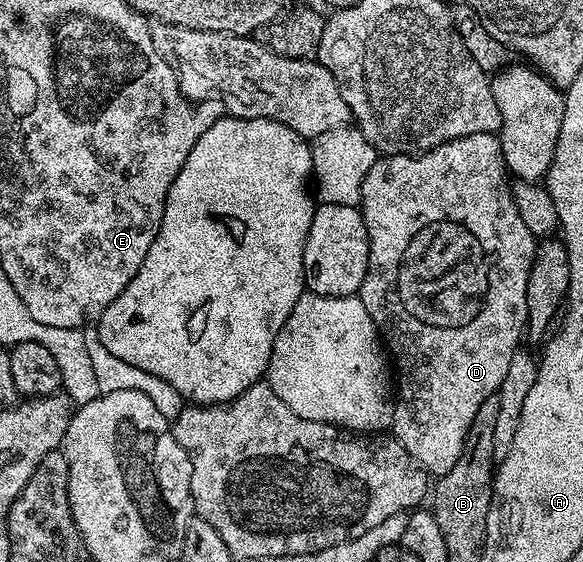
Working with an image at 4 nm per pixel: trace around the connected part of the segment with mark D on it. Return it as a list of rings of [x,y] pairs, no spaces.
[[[470,133],[470,137],[458,137],[425,151],[422,155],[385,155],[377,158],[370,173],[366,173],[366,181],[362,181],[359,208],[368,234],[368,268],[358,298],[366,305],[366,313],[370,313],[381,340],[394,360],[395,374],[396,371],[400,374],[398,394],[392,408],[391,434],[403,445],[406,453],[410,453],[413,461],[432,477],[439,477],[454,469],[454,461],[458,461],[462,453],[468,430],[474,421],[474,413],[478,413],[478,408],[482,406],[482,401],[486,401],[486,397],[499,391],[502,377],[506,377],[506,369],[510,369],[510,357],[514,357],[526,335],[526,285],[530,281],[530,269],[536,256],[538,239],[530,233],[530,229],[526,229],[526,221],[522,221],[522,213],[518,213],[518,205],[512,196],[513,184],[508,183],[508,179],[510,180],[510,172],[504,164],[499,134]]]

